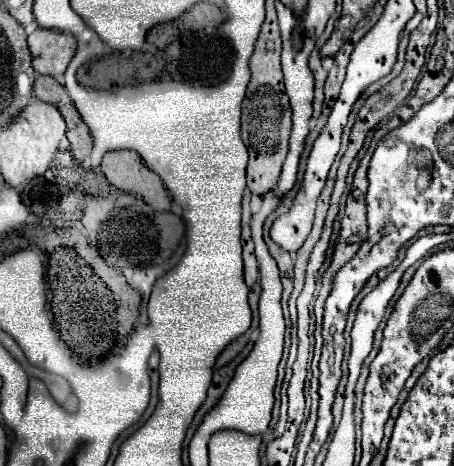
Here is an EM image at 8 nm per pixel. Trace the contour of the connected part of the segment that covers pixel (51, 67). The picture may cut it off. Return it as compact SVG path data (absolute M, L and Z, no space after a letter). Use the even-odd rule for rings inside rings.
M36 28L28 36L28 46L34 70L50 76L64 74L76 52L76 40L72 34L46 28Z

